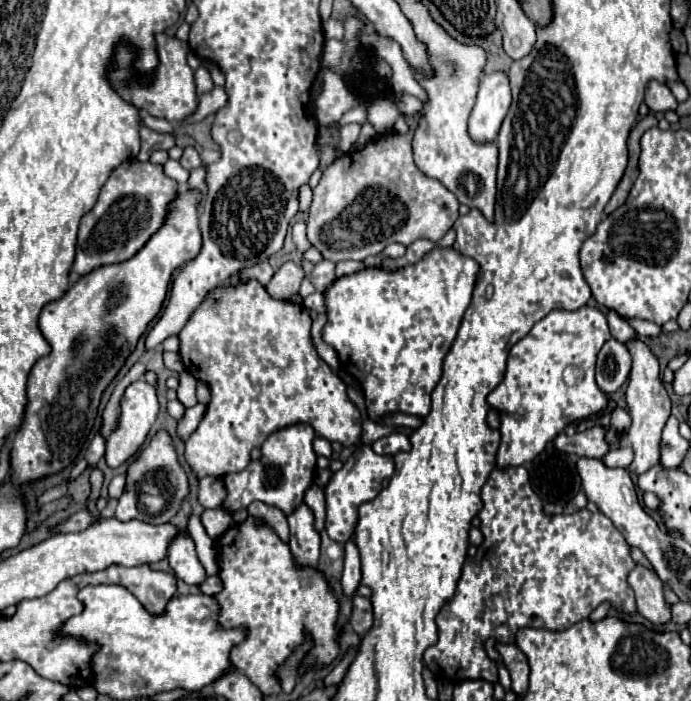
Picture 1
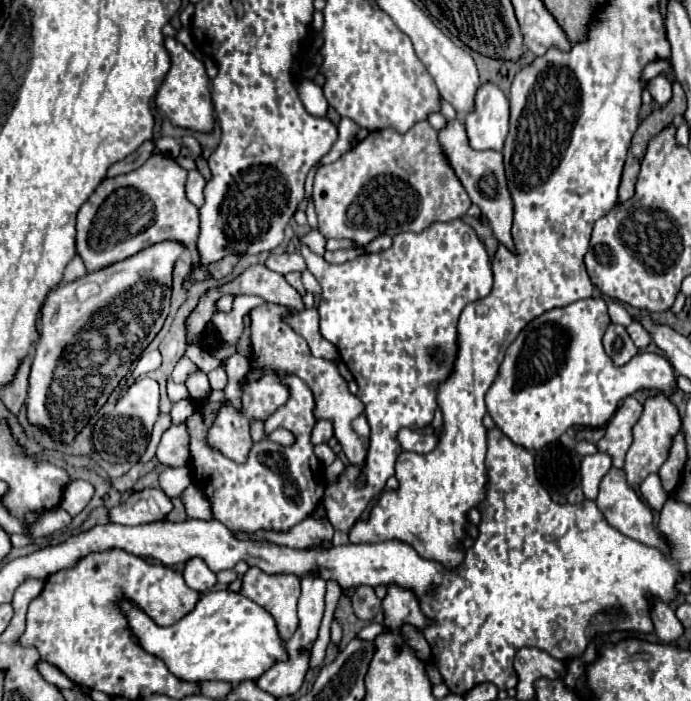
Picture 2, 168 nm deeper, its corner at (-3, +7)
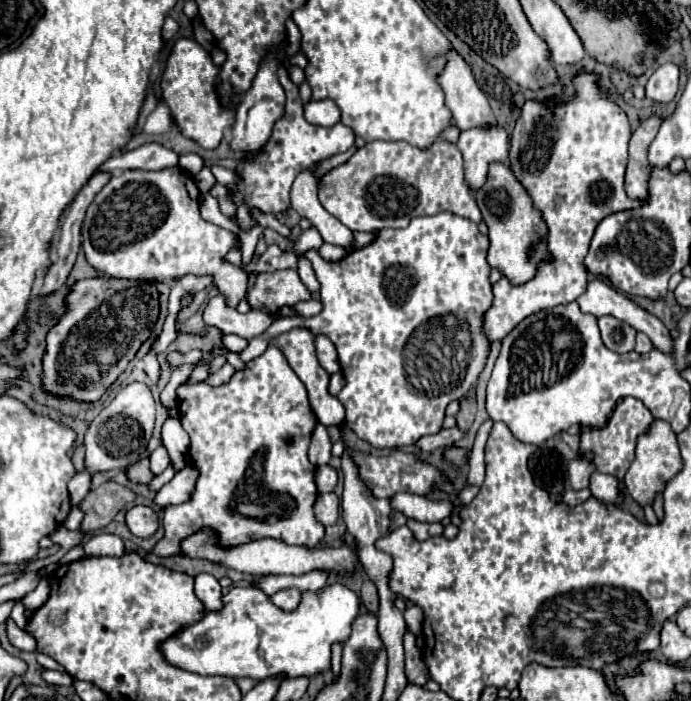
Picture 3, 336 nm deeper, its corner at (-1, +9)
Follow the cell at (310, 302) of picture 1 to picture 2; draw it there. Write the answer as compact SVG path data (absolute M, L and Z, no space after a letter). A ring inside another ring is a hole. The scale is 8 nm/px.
M304 271L304 273L302 273L302 283L304 283L306 291L314 293L314 297L318 297L318 295L322 293L322 289L320 289L320 283L316 281L316 277L314 277L310 271Z

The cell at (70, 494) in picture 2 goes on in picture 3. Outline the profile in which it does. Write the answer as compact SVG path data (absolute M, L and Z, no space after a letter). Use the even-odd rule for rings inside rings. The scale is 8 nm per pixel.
M130 383L124 387L116 399L100 411L100 415L90 423L84 445L86 445L86 469L76 473L68 483L68 493L72 505L80 505L90 491L90 477L96 471L110 471L110 469L128 469L134 465L140 455L146 451L146 445L152 437L154 429L154 397L146 383Z

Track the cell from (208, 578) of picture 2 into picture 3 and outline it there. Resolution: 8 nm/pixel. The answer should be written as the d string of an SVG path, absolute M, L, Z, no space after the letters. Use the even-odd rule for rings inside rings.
M200 573L194 577L194 593L204 603L206 611L214 611L222 607L222 587L216 577L208 573Z

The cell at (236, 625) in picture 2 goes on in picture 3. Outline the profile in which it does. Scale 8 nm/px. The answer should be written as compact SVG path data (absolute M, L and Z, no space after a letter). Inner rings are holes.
M334 583L318 593L304 591L296 611L284 613L268 601L268 595L256 587L234 587L222 597L220 611L206 611L200 621L190 627L180 629L166 641L162 641L160 651L164 659L184 671L198 675L220 675L220 677L252 677L264 679L276 673L288 677L312 677L320 671L330 669L330 647L332 643L344 643L350 635L350 625L358 615L358 597L344 585Z

